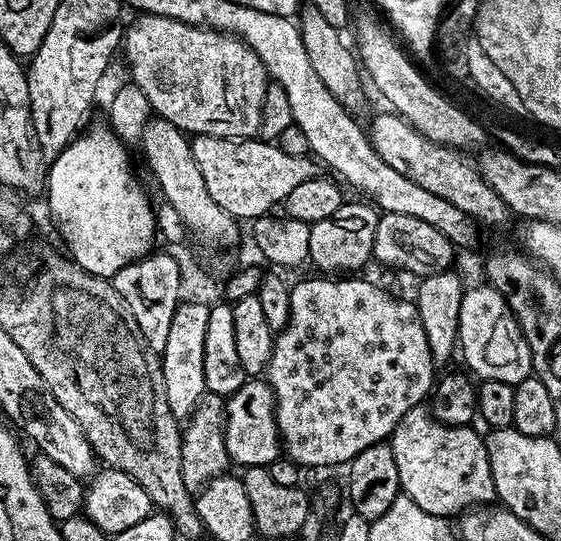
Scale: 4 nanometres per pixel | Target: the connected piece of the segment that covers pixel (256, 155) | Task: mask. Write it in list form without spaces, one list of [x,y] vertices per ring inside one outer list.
[[[195,135],[190,138],[190,143],[193,159],[197,167],[201,167],[201,175],[205,178],[205,187],[209,187],[209,195],[213,195],[216,203],[221,203],[224,211],[236,219],[254,219],[263,214],[270,214],[275,209],[274,205],[282,206],[283,200],[289,195],[289,191],[293,191],[293,187],[305,183],[317,173],[316,162],[310,156],[285,155],[285,151],[281,151],[278,144],[262,139],[228,139]]]

